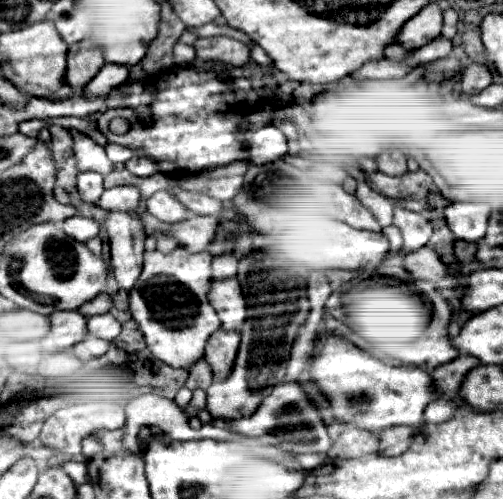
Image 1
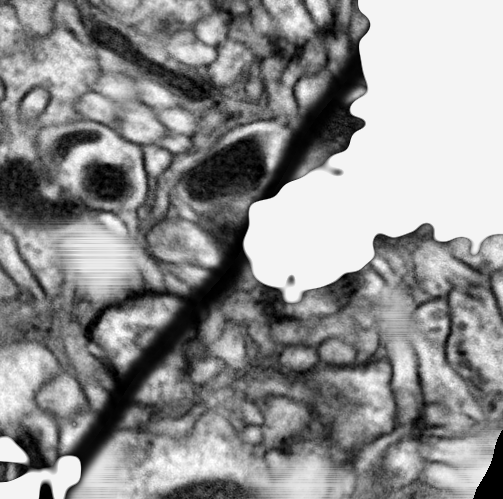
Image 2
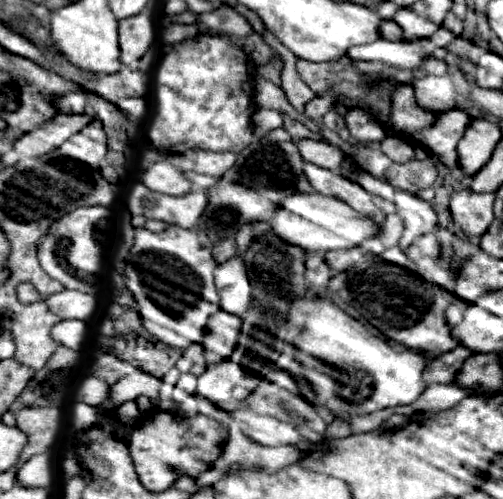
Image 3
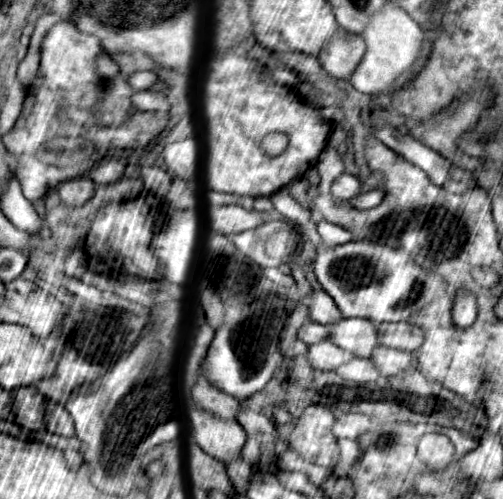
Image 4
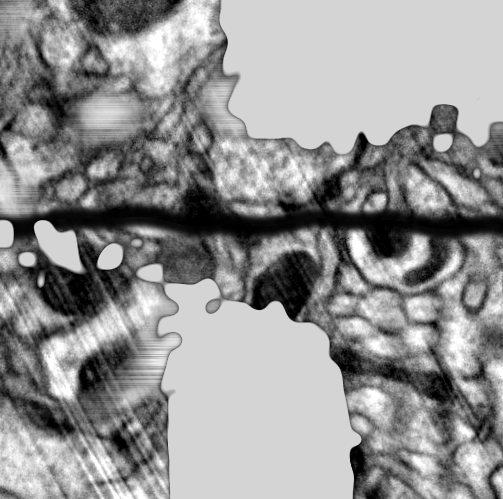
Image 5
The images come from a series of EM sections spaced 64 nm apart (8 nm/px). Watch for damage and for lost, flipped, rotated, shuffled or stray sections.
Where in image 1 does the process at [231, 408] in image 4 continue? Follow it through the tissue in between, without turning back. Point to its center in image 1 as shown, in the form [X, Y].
[220, 354]

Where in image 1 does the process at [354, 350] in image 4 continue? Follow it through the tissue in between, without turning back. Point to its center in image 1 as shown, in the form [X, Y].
[67, 328]

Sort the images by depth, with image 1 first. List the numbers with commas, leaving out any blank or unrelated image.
1, 3, 5, 2, 4

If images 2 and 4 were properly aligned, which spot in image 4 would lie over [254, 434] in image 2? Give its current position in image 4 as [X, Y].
[138, 82]

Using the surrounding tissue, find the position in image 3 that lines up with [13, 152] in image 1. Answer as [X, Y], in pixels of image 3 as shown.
[60, 130]

